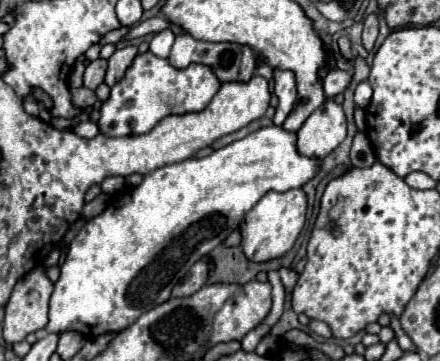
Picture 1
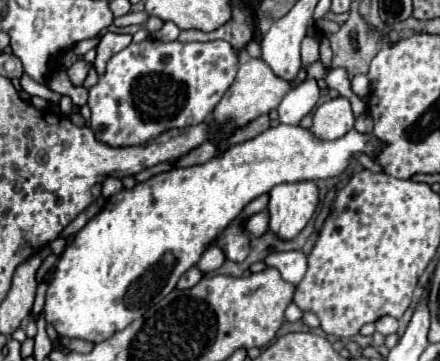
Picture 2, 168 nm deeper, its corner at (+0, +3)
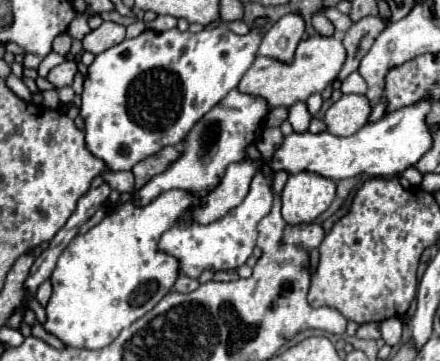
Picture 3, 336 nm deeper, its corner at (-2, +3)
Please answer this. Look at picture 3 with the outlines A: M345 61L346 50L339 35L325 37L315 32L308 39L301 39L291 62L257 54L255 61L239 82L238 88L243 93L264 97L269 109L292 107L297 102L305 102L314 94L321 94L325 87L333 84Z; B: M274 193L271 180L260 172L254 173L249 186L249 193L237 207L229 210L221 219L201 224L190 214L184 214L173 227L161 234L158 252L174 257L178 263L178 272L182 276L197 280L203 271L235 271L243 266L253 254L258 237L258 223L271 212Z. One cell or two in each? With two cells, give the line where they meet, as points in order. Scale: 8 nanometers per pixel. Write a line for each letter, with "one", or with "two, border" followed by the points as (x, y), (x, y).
A: one
B: one

